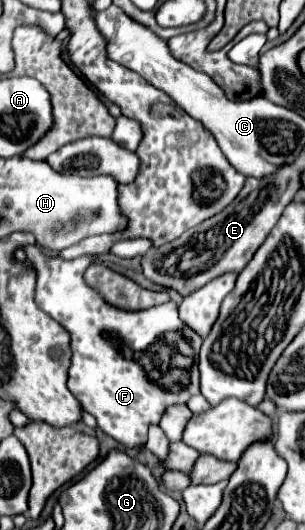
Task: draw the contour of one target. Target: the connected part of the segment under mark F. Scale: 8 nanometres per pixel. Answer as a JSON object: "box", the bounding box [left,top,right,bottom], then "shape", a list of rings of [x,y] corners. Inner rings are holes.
{"box":[24,245,202,449],"shape":[[[24,245],[28,261],[32,261],[38,273],[36,303],[52,319],[56,319],[72,335],[72,367],[68,371],[68,389],[80,401],[82,409],[96,417],[98,427],[114,437],[118,443],[130,449],[142,449],[148,441],[148,427],[160,423],[166,407],[176,403],[188,403],[192,395],[200,393],[200,372],[198,353],[202,339],[186,329],[178,317],[178,307],[174,301],[164,305],[144,309],[138,313],[118,311],[102,301],[102,297],[84,285],[84,269],[94,263],[94,255],[82,255],[72,261],[58,257],[46,257],[36,245]],[[168,331],[180,331],[188,335],[192,349],[196,353],[190,370],[188,387],[176,393],[166,393],[162,387],[148,379],[146,371],[136,363],[136,355],[146,351],[160,335]]]}

